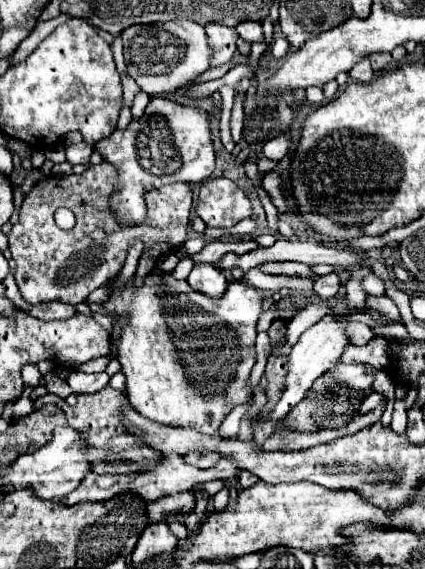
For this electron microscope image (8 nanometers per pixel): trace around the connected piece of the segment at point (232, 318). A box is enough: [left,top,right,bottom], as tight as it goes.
[104,271,262,433]

